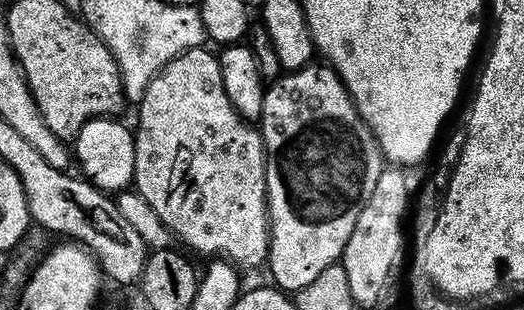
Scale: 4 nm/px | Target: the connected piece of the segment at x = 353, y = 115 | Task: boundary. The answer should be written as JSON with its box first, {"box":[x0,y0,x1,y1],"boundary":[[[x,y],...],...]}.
{"box":[258,62,386,294],"boundary":[[[324,62],[310,63],[297,72],[284,72],[277,80],[271,81],[264,94],[258,127],[260,135],[264,138],[266,153],[266,194],[268,195],[268,226],[270,229],[266,268],[272,271],[271,283],[275,287],[294,294],[298,290],[302,290],[302,286],[307,286],[317,274],[322,274],[322,270],[326,270],[326,266],[337,263],[343,257],[346,242],[354,230],[354,222],[358,222],[358,214],[362,214],[362,206],[366,206],[370,194],[374,194],[374,185],[378,183],[378,178],[384,172],[386,161],[384,153],[380,150],[380,144],[376,141],[376,136],[368,129],[367,122],[358,114],[352,96],[340,81],[339,74],[336,73],[335,68]]]}

